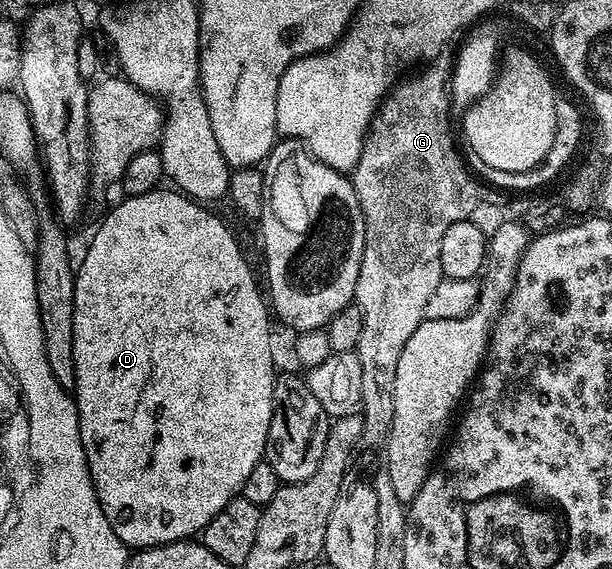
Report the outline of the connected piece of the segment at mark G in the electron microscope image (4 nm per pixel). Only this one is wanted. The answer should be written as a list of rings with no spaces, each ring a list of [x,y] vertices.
[[[443,54],[436,56],[426,67],[419,70],[424,70],[424,72],[416,71],[414,74],[411,74],[416,74],[416,76],[408,75],[402,82],[396,83],[395,87],[383,97],[383,103],[379,105],[379,111],[376,112],[371,120],[371,127],[368,128],[367,137],[363,140],[361,158],[357,162],[354,172],[350,173],[351,184],[355,188],[357,202],[361,206],[361,214],[365,218],[365,250],[361,254],[361,270],[357,274],[354,303],[358,304],[359,309],[363,312],[361,338],[359,339],[357,349],[362,371],[360,396],[361,415],[363,418],[362,443],[364,445],[367,444],[367,448],[371,452],[382,453],[386,449],[387,439],[393,426],[393,378],[397,378],[397,362],[401,358],[401,350],[405,350],[405,342],[409,342],[409,338],[413,335],[413,330],[417,330],[417,326],[421,326],[421,322],[425,318],[425,306],[438,284],[444,279],[444,274],[441,270],[441,238],[445,234],[445,230],[449,230],[449,226],[453,226],[453,222],[471,219],[474,207],[477,206],[481,199],[481,193],[479,193],[480,181],[478,179],[475,181],[471,177],[470,170],[463,165],[463,156],[459,153],[458,146],[455,145],[454,134],[451,133],[451,112],[453,113],[453,105],[449,91],[449,77],[452,73],[452,61],[448,58],[446,60],[445,57],[446,55]]]

